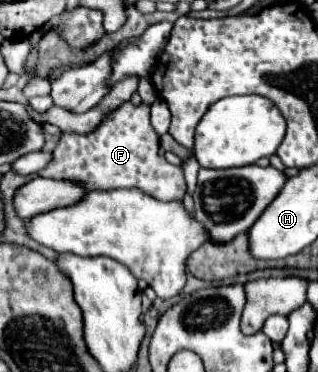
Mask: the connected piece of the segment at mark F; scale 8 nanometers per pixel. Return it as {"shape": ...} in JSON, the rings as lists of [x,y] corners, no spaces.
{"shape":[[[124,103],[120,109],[110,113],[94,133],[64,133],[60,145],[52,153],[52,161],[40,169],[38,175],[80,181],[90,191],[134,187],[158,201],[182,201],[186,193],[182,167],[170,165],[162,155],[158,155],[158,147],[158,133],[150,123],[150,107],[144,103],[138,107]]]}

